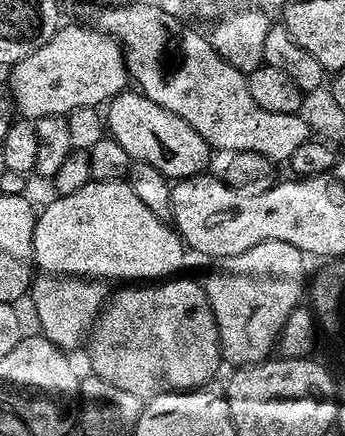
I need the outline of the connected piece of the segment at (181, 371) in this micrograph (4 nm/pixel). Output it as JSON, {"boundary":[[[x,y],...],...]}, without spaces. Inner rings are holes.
{"boundary":[[[166,278],[160,282],[141,282],[136,286],[121,286],[110,295],[106,305],[97,314],[97,321],[93,324],[91,344],[93,340],[93,368],[92,375],[103,378],[103,382],[111,382],[111,386],[119,386],[119,390],[127,390],[127,394],[135,394],[142,398],[167,394],[168,392],[187,392],[200,388],[210,383],[209,379],[217,372],[217,367],[222,367],[221,343],[217,333],[215,314],[209,305],[209,299],[204,287],[193,280],[182,278]]]}

